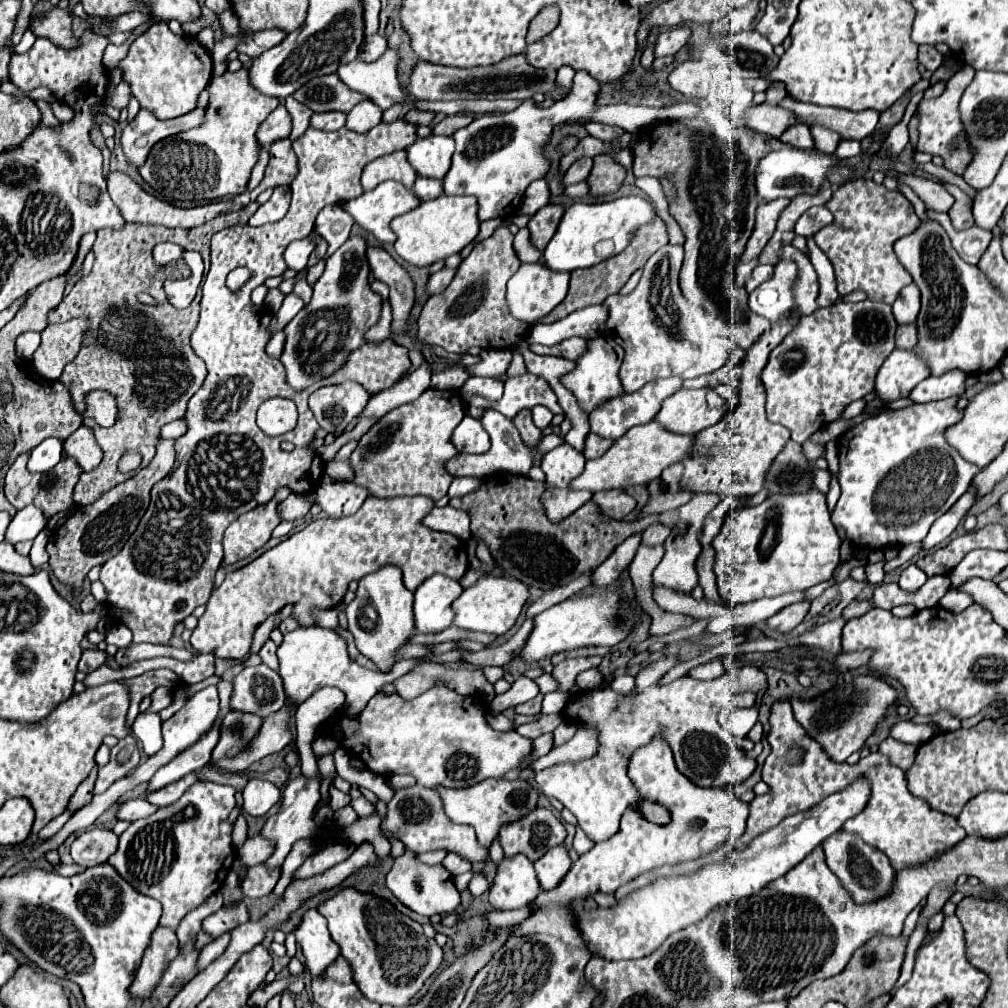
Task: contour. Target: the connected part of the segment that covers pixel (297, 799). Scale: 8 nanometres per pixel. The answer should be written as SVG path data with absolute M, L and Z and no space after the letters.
M297 775L295 779L291 779L287 783L287 787L283 791L283 803L281 803L279 811L273 813L267 819L265 827L263 827L263 835L269 837L269 839L275 839L275 853L265 861L267 867L281 867L285 857L287 857L287 853L291 851L291 847L293 847L293 843L297 839L311 839L317 833L319 825L313 821L313 809L321 799L321 793L319 793L321 779L323 779L321 775L311 777L311 779L305 777L305 775Z

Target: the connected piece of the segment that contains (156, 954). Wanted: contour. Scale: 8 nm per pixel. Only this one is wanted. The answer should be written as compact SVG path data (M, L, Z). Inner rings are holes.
M157 927L151 935L151 943L145 949L143 963L131 985L131 995L137 999L147 999L155 985L159 983L165 967L179 955L179 941L175 931L169 927Z

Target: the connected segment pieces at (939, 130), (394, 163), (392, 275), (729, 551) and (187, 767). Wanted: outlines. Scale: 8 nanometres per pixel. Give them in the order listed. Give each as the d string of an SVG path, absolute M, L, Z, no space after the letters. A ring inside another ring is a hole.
M965 65L959 73L955 73L947 81L947 87L945 87L941 97L921 99L919 105L917 105L917 111L915 111L915 115L919 117L919 125L917 125L919 139L917 139L915 149L925 151L929 155L939 155L943 159L945 169L953 171L955 175L963 175L965 169L969 167L969 163L973 161L973 151L969 149L971 145L969 145L969 139L965 137L967 133L965 133L963 121L961 121L961 115L959 115L959 99L961 99L963 91L967 89L967 85L973 81L973 75L975 75L975 69Z
M395 151L393 155L385 155L385 157L375 159L373 163L369 163L363 171L363 177L361 177L363 189L371 191L381 181L387 181L387 179L399 181L405 187L413 187L413 183L417 179L417 171L411 167L405 153L407 151Z
M369 247L367 259L371 265L371 271L377 281L383 281L389 285L389 303L391 303L391 331L393 333L405 333L407 331L407 319L411 313L411 307L415 303L415 285L409 277L409 273L399 267L393 257L385 249Z
M813 489L805 495L793 495L793 493L775 495L773 499L765 499L757 507L733 511L733 515L727 517L721 533L713 539L713 549L715 549L713 571L717 575L717 591L723 599L731 601L733 605L757 601L761 597L777 597L789 591L805 591L821 581L827 581L833 575L839 563L839 547L841 547L841 537L837 535L831 523L825 495L819 489ZM767 533L773 535L773 545L765 549L763 537Z
M223 715L217 717L213 727L197 743L193 743L193 747L187 747L185 751L181 751L181 755L177 755L165 767L161 767L161 771L157 771L153 775L153 779L149 781L147 791L157 791L157 789L161 789L161 787L189 775L189 773L205 767L211 761L211 751L215 749L217 741L219 741L221 719L223 719Z

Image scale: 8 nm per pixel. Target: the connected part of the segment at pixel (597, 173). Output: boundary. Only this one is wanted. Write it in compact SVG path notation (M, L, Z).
M611 151L607 155L599 155L593 159L595 165L591 169L591 175L587 177L593 195L613 193L619 189L619 185L625 179L625 169L621 165L617 165L613 159L609 159L609 155L613 155L613 153L617 153L617 151Z

